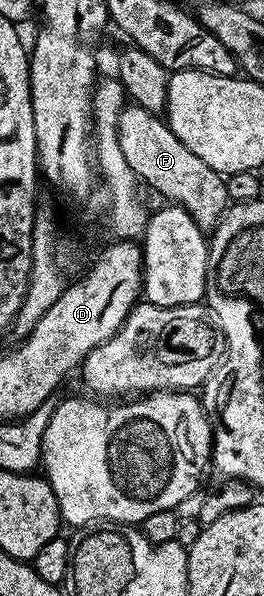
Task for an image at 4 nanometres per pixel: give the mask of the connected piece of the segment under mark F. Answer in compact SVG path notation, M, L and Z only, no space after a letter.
M131 103L123 108L118 123L118 141L120 150L124 150L124 162L128 162L128 166L143 185L147 184L148 187L155 188L166 199L163 201L180 206L203 230L213 230L222 221L222 215L226 213L227 207L231 203L226 189L226 177L222 173L212 170L212 166L208 166L208 162L196 158L196 154L192 154L192 150L188 150L188 146L184 146L184 142L180 142L180 138L176 138L176 134L172 134L169 124L159 113L149 112L136 103Z

